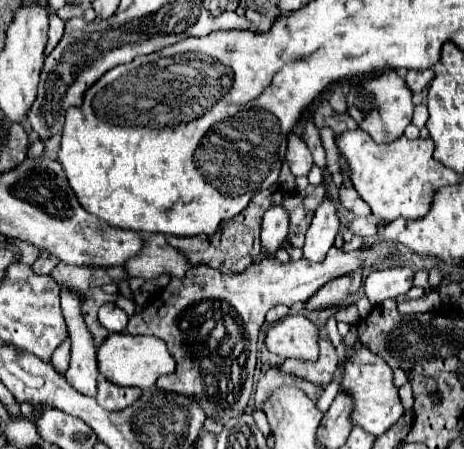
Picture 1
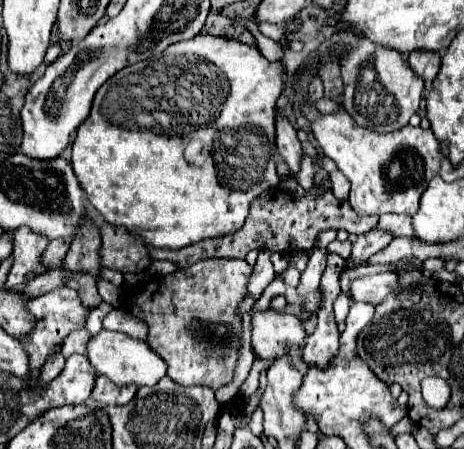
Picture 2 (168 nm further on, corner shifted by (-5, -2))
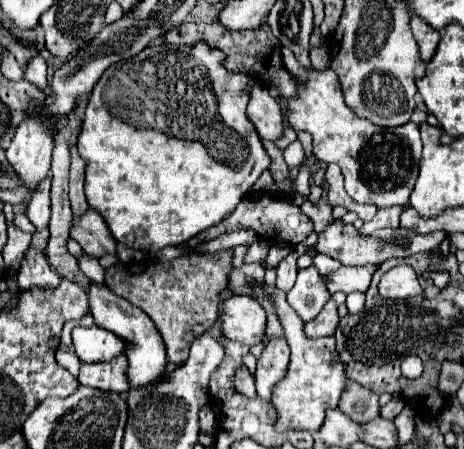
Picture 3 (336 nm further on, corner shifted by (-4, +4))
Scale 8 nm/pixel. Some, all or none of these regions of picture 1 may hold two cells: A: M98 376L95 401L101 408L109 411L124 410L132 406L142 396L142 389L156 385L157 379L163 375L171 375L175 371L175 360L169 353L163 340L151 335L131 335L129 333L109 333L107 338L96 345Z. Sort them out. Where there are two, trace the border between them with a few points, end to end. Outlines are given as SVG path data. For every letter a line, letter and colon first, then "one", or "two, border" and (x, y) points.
A: two, border (100, 375), (102, 374), (111, 382), (121, 386), (135, 386), (141, 389)

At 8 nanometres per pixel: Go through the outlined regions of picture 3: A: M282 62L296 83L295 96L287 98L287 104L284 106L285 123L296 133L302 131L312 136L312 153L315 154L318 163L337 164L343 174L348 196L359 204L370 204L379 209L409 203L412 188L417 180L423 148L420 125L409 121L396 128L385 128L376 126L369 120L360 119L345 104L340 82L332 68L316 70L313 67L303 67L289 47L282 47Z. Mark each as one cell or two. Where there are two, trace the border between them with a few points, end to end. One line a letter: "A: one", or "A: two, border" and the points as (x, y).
A: one

